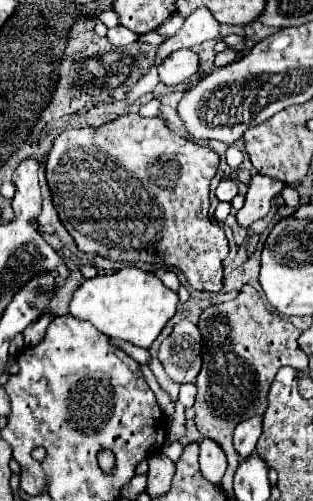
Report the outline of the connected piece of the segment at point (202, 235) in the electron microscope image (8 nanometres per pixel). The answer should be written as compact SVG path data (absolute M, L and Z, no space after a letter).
M131 113L101 127L67 129L57 135L47 155L45 175L59 219L75 239L79 251L123 263L143 261L149 265L177 267L193 289L219 291L223 287L223 259L229 253L229 243L223 229L213 225L207 215L209 183L217 173L217 165L219 155L215 151L175 135L163 119L145 119L139 113Z

